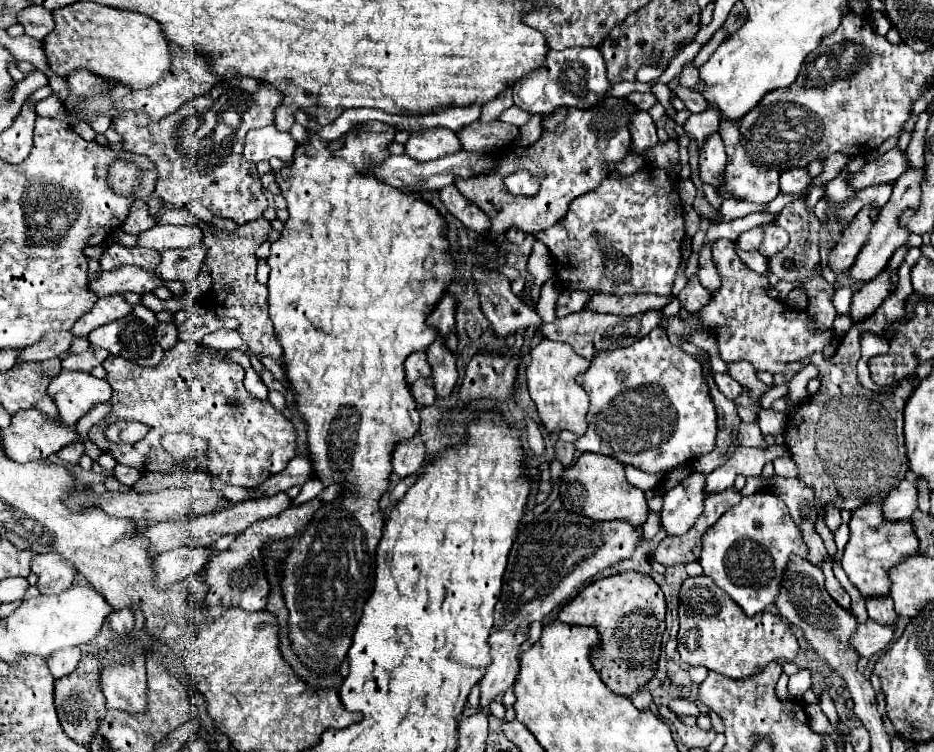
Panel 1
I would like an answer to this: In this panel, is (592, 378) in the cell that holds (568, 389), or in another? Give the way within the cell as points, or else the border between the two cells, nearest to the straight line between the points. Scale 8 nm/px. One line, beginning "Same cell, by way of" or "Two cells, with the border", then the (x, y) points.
Two cells, with the border (576, 436), (585, 434), (587, 430), (586, 416), (588, 415), (590, 405), (589, 396), (577, 383), (576, 378), (589, 369), (591, 360)

